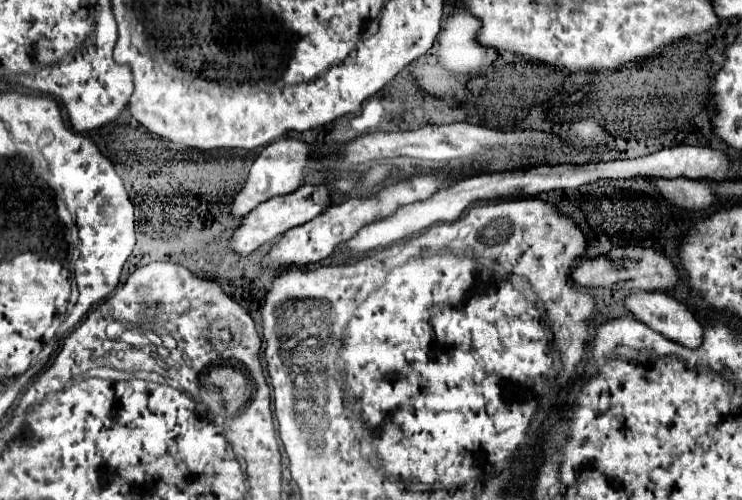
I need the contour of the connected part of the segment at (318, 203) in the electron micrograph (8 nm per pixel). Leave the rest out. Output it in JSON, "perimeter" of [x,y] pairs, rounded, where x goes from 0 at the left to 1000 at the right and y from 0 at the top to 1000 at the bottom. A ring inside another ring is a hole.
{"perimeter":[[[411,370],[406,378],[400,378],[398,386],[389,390],[376,390],[376,394],[365,394],[363,402],[349,406],[338,426],[333,426],[322,454],[317,458],[314,474],[309,478],[309,498],[325,514],[338,510],[341,502],[346,502],[352,490],[373,478],[376,470],[381,470],[387,458],[408,450],[411,442],[419,442],[422,434],[427,434],[441,410],[443,410],[446,394],[443,394],[443,378],[438,370],[422,374],[422,370]]]}

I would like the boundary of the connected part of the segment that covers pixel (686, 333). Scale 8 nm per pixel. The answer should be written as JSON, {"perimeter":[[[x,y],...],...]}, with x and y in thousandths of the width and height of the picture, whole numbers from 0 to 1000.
{"perimeter":[[[856,582],[856,586],[848,586],[842,598],[840,598],[840,610],[845,614],[848,626],[853,626],[861,642],[867,642],[869,650],[875,650],[877,658],[894,666],[896,674],[907,678],[907,682],[915,682],[918,690],[923,694],[942,694],[945,690],[945,678],[947,678],[947,658],[939,642],[939,634],[934,630],[934,622],[920,610],[918,602],[907,598],[904,590],[899,586],[891,586],[891,582]]]}

